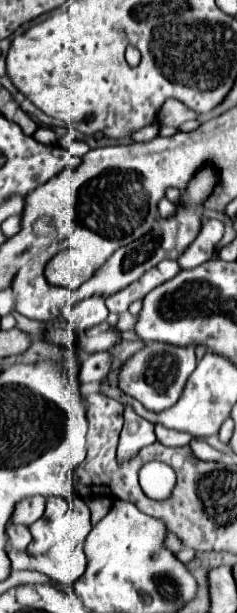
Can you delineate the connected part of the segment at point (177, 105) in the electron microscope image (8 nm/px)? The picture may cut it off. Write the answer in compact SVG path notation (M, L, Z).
M168 98L160 110L160 122L164 126L180 126L186 120L194 120L194 118L198 118L198 114L176 98Z

